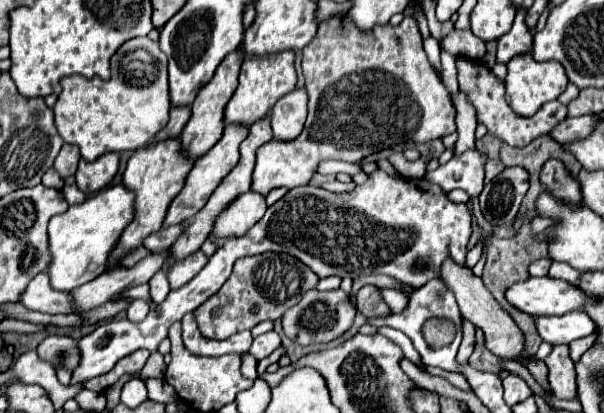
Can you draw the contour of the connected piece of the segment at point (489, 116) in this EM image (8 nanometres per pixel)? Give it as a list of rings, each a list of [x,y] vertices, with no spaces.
[[[457,56],[457,68],[459,68],[459,88],[467,94],[467,98],[471,100],[471,104],[477,110],[477,120],[481,124],[487,126],[489,134],[497,136],[499,140],[503,140],[505,144],[513,146],[513,148],[523,148],[527,146],[531,140],[535,140],[537,136],[543,136],[549,132],[549,128],[553,128],[553,124],[557,124],[559,120],[563,120],[567,116],[567,106],[553,100],[549,104],[543,104],[541,110],[537,110],[535,116],[531,118],[521,118],[517,116],[505,102],[505,86],[503,82],[499,82],[481,62]]]

